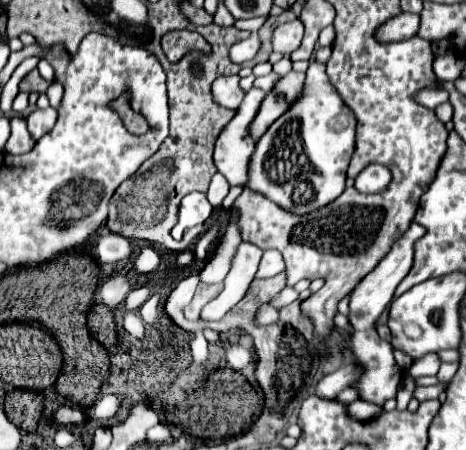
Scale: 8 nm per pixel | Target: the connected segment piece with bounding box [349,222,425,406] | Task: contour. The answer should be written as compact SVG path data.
M413 222L409 226L409 230L393 244L391 252L379 262L379 266L375 266L375 270L371 274L367 274L359 282L359 286L351 292L351 302L349 302L351 314L349 314L349 322L351 322L353 332L351 332L351 338L349 338L349 350L353 352L355 360L363 366L363 374L361 374L359 382L355 384L355 388L359 390L359 398L361 400L369 400L369 402L375 402L379 406L385 400L395 398L395 388L397 388L403 372L395 364L391 344L385 342L385 340L381 340L377 336L375 322L383 314L383 310L387 308L387 304L391 302L391 298L393 298L397 286L401 284L401 280L409 274L409 270L413 266L413 260L415 260L415 242L421 240L423 234L425 234L423 226L419 226L417 222Z

